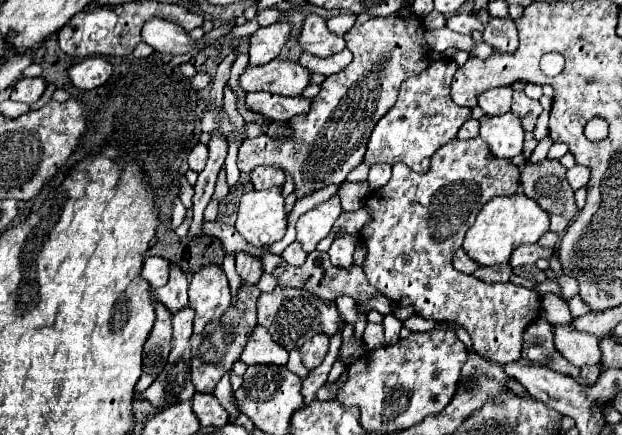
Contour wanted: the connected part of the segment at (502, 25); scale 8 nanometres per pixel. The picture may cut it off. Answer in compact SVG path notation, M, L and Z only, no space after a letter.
M492 18L484 28L484 42L496 52L514 52L518 44L518 32L514 20Z

